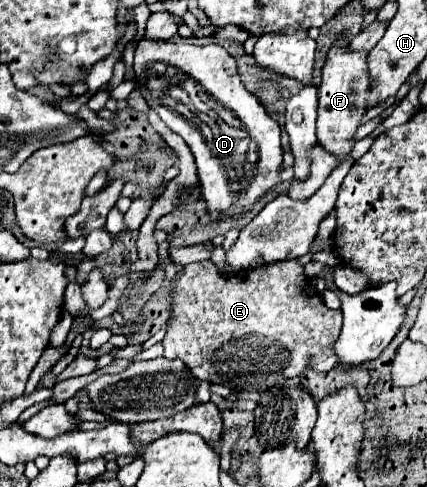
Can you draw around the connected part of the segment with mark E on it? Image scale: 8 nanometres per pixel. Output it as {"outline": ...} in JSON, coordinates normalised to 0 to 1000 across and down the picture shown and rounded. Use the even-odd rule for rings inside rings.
{"outline":[[[698,532],[609,544],[548,565],[511,565],[496,536],[436,544],[403,606],[403,663],[379,696],[384,733],[422,737],[473,782],[529,791],[543,803],[618,803],[656,774],[703,774],[717,758],[773,762],[787,749],[778,704],[801,671],[801,639],[768,634],[749,606],[726,602]]]}

